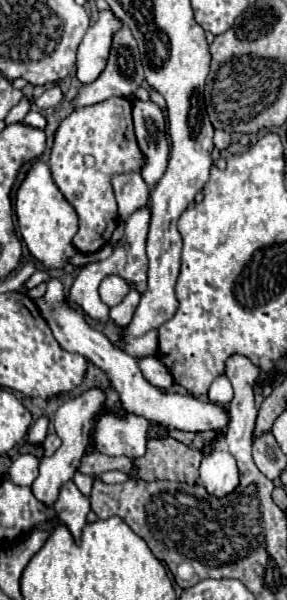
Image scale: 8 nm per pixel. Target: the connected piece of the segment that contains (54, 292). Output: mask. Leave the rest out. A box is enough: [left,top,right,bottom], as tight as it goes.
[37,278,229,432]

